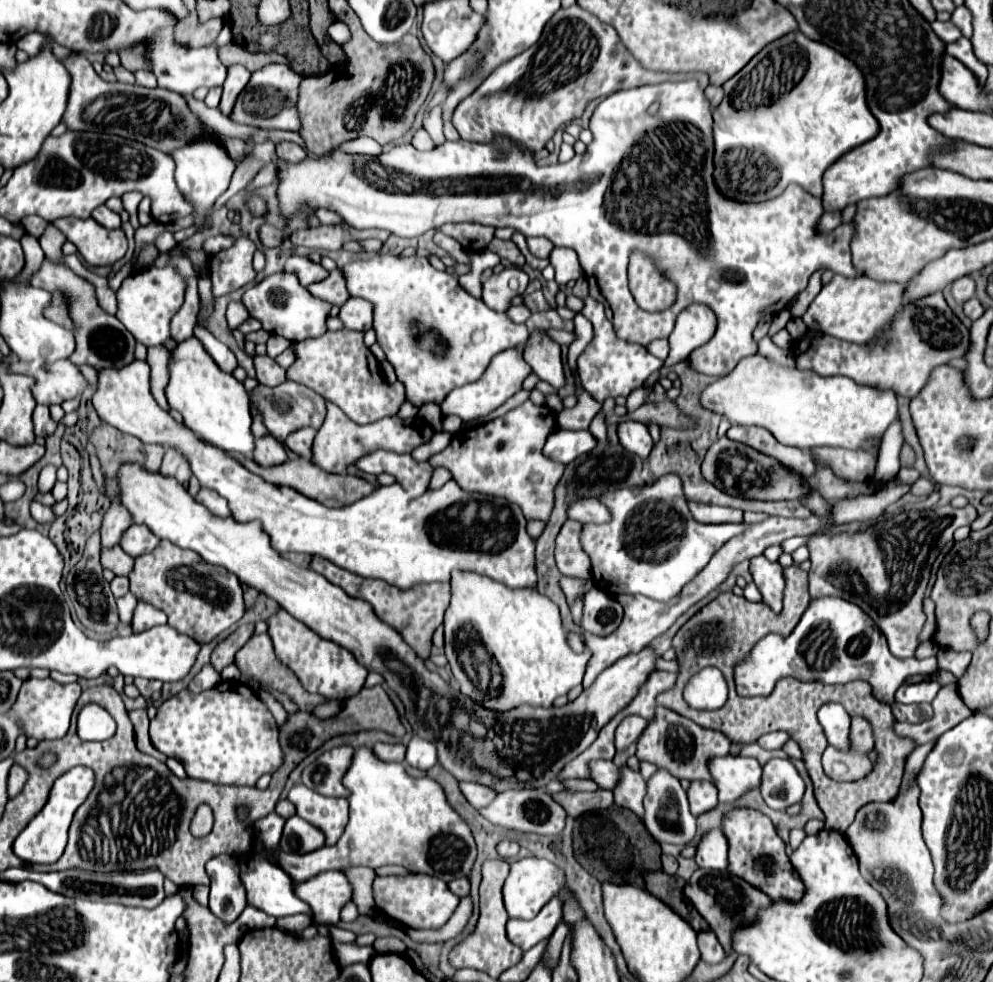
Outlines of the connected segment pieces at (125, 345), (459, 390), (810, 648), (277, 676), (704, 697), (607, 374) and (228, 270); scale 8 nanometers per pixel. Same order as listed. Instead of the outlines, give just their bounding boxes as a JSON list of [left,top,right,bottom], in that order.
[[31,259,135,369],[441,349,531,421],[735,597,937,705],[235,633,327,711],[683,667,728,710],[577,297,664,401],[211,237,255,293]]

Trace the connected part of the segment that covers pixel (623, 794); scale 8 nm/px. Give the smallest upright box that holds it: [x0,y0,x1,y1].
[615,767,647,819]

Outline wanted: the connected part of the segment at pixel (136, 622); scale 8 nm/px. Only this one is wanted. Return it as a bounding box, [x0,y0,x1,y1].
[133,601,167,633]

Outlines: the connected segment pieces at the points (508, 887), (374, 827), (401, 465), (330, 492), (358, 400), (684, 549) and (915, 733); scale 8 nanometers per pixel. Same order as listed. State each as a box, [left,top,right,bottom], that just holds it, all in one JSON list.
[[503,857,567,919],[279,747,477,883],[357,451,433,495],[237,457,375,505],[287,329,405,425],[581,475,751,601],[893,683,973,743]]

